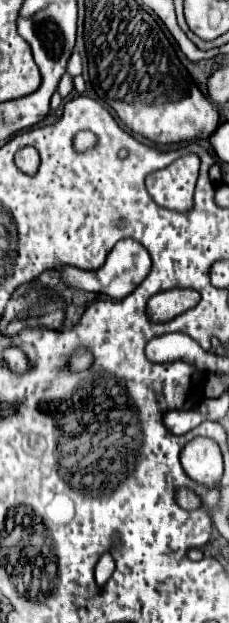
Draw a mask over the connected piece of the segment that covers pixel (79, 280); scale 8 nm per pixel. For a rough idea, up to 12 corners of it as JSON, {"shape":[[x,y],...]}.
{"shape":[[120,240],[100,270],[60,266],[68,288],[124,298],[150,272],[150,254]]}

